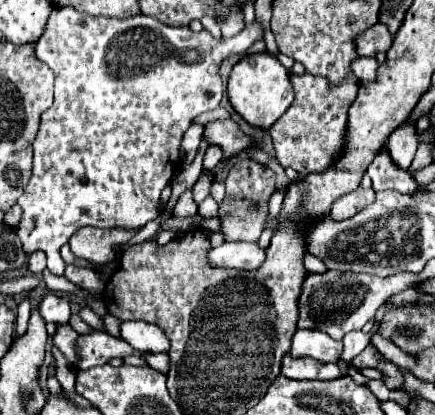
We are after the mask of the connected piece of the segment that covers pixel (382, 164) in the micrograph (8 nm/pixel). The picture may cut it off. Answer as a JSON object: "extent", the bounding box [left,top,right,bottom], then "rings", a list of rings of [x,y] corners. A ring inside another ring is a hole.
{"extent":[367,149,417,191],"rings":[[[387,149],[379,151],[373,159],[373,163],[367,169],[367,175],[373,181],[373,191],[383,191],[383,189],[397,189],[397,191],[413,191],[417,183],[411,179],[411,175],[395,163],[391,163],[391,157],[387,155]]]}

